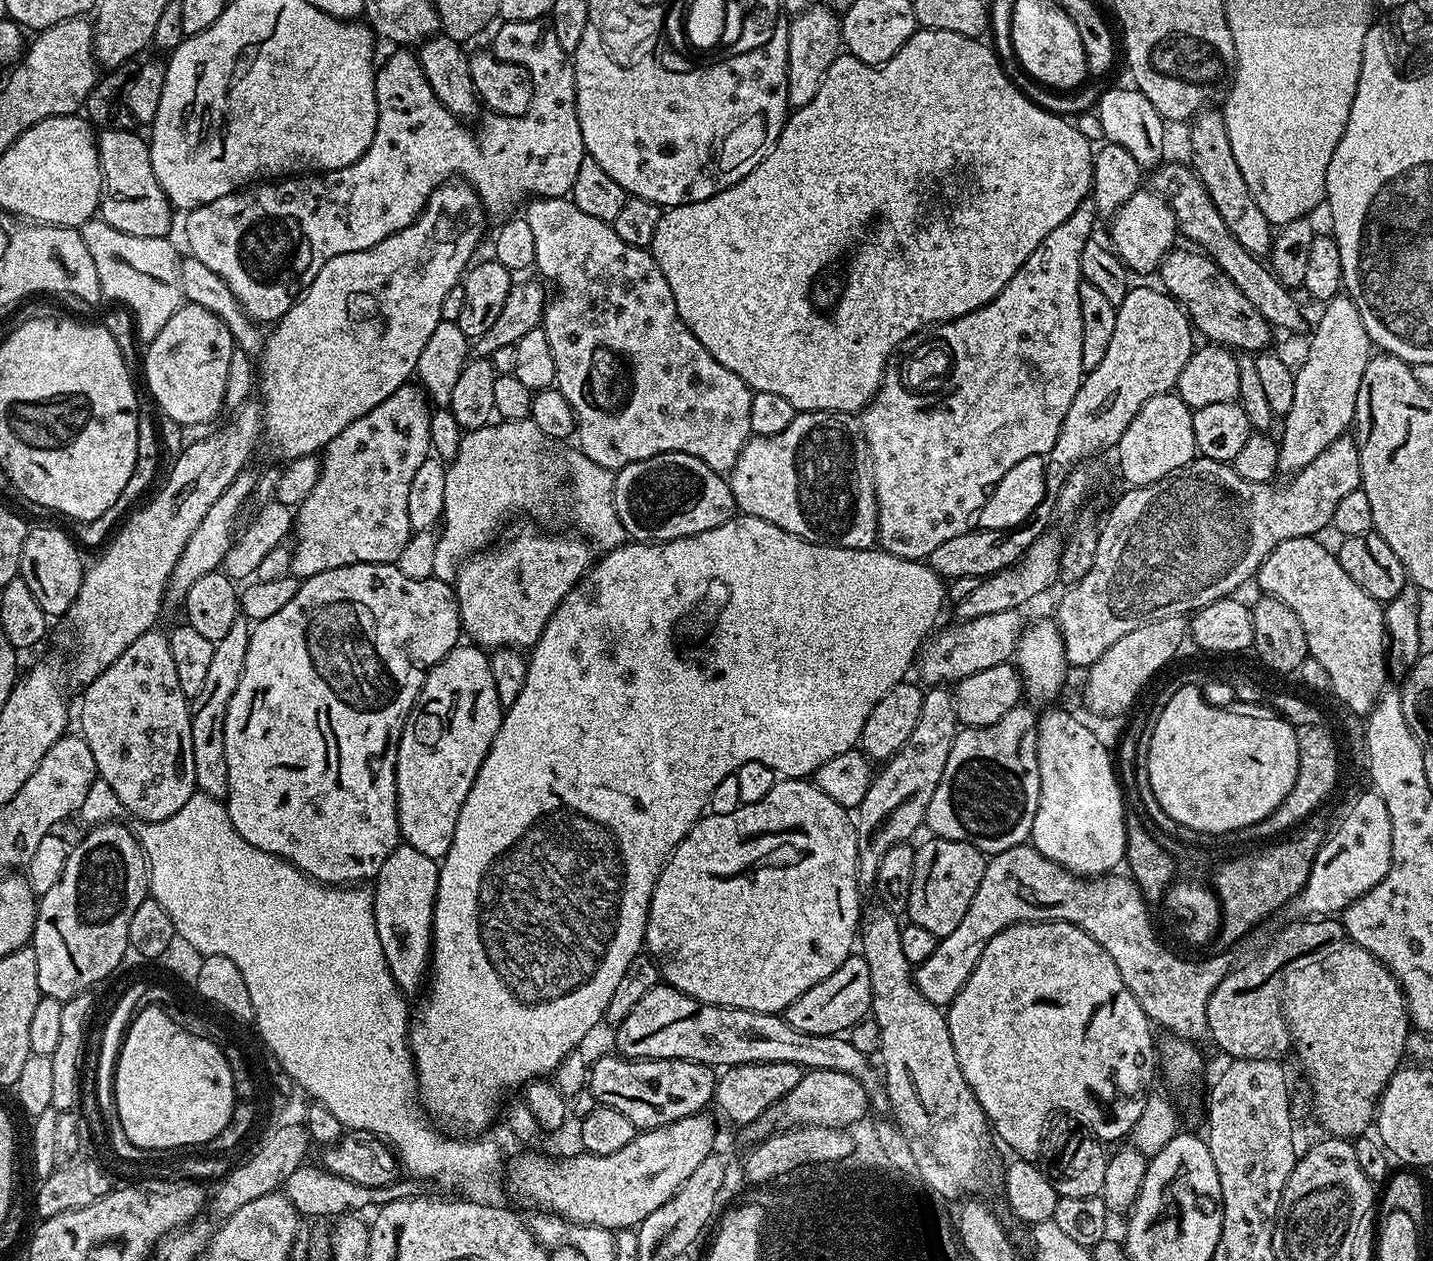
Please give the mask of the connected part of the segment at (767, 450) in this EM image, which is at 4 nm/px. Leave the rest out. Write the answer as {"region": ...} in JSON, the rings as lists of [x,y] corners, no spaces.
{"region":[[[797,412],[794,422],[782,430],[782,434],[773,436],[752,436],[746,442],[746,446],[738,454],[738,462],[734,462],[732,471],[727,477],[728,485],[736,499],[736,507],[743,515],[762,518],[790,534],[794,534],[803,540],[809,540],[815,544],[826,544],[835,541],[835,536],[848,524],[848,515],[852,512],[852,496],[848,493],[848,479],[852,476],[852,444],[848,441],[848,428],[843,424],[839,415],[830,412]]]}

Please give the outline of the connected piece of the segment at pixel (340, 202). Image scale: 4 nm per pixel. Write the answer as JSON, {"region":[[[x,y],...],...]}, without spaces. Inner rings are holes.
{"region":[[[543,19],[514,20],[499,26],[494,45],[496,59],[509,66],[525,68],[534,82],[534,98],[526,114],[488,114],[483,117],[484,125],[477,132],[471,132],[465,121],[438,102],[420,69],[419,59],[413,53],[411,56],[408,50],[393,51],[396,53],[376,70],[376,129],[366,154],[362,154],[358,162],[337,172],[260,182],[222,198],[214,198],[214,202],[206,206],[191,209],[184,224],[187,251],[230,286],[248,317],[268,326],[282,319],[286,310],[296,304],[330,258],[369,248],[390,238],[390,234],[398,234],[398,230],[406,230],[406,226],[420,217],[434,190],[457,178],[480,195],[480,203],[489,213],[512,208],[519,200],[524,202],[541,196],[567,197],[574,186],[574,178],[578,178],[578,166],[582,166],[586,159],[576,113],[576,69],[570,53],[562,50],[551,23]]]}

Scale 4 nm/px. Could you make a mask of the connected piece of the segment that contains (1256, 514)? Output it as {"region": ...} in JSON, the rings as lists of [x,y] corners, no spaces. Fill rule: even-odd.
{"region":[[[1342,435],[1334,442],[1330,442],[1330,446],[1326,446],[1326,450],[1322,450],[1322,454],[1318,454],[1318,458],[1314,458],[1314,462],[1307,464],[1295,476],[1280,482],[1284,484],[1276,483],[1246,482],[1246,478],[1242,478],[1242,474],[1234,471],[1231,463],[1197,455],[1195,460],[1166,474],[1166,478],[1162,478],[1158,482],[1132,486],[1124,490],[1128,492],[1122,493],[1117,498],[1116,505],[1109,510],[1108,517],[1104,520],[1104,525],[1099,525],[1094,566],[1090,566],[1086,578],[1082,578],[1077,584],[1065,587],[1063,589],[1064,597],[1056,604],[1054,619],[1064,643],[1069,665],[1073,669],[1087,670],[1091,664],[1098,662],[1098,658],[1102,658],[1102,654],[1107,648],[1114,646],[1114,642],[1118,642],[1118,638],[1122,638],[1122,634],[1130,634],[1130,630],[1138,630],[1138,626],[1161,620],[1167,616],[1187,617],[1189,614],[1195,614],[1200,608],[1210,606],[1210,602],[1231,597],[1235,593],[1232,592],[1235,588],[1242,587],[1247,580],[1251,581],[1255,577],[1256,571],[1262,566],[1262,562],[1270,554],[1270,550],[1274,550],[1274,546],[1278,546],[1290,538],[1316,536],[1324,527],[1327,529],[1332,523],[1338,502],[1342,502],[1342,498],[1346,498],[1346,494],[1350,494],[1350,490],[1360,487],[1359,447],[1351,435]]]}

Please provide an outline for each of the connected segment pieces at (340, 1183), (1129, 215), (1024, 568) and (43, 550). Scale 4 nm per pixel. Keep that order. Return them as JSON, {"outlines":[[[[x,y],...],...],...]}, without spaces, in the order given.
{"outlines":[[[[303,1164],[298,1170],[294,1170],[293,1174],[290,1174],[284,1193],[303,1217],[332,1216],[331,1218],[336,1218],[341,1215],[364,1212],[369,1205],[379,1208],[390,1202],[407,1200],[412,1190],[408,1188],[407,1182],[409,1181],[403,1179],[392,1181],[384,1187],[366,1187],[350,1182],[349,1179],[339,1178],[336,1174],[330,1174],[322,1166]]],[[[1141,188],[1134,195],[1121,204],[1110,220],[1110,241],[1113,251],[1118,255],[1120,261],[1125,264],[1131,273],[1152,275],[1159,269],[1162,260],[1175,247],[1175,240],[1178,240],[1178,231],[1176,219],[1174,218],[1171,203],[1158,192]]],[[[1049,530],[1043,536],[1037,538],[1034,546],[1024,552],[1024,557],[1016,561],[1010,568],[1004,568],[1001,572],[995,572],[992,576],[983,577],[980,584],[973,592],[968,592],[956,604],[957,621],[982,618],[982,614],[1002,614],[1002,610],[1023,609],[1023,604],[1031,602],[1035,596],[1040,596],[1053,583],[1058,580],[1060,570],[1060,550],[1062,536],[1055,530]]],[[[33,527],[22,546],[19,579],[30,586],[34,598],[38,598],[38,606],[42,606],[49,618],[63,617],[68,613],[84,581],[86,563],[80,557],[77,541],[69,533],[68,536],[60,528]]]]}

